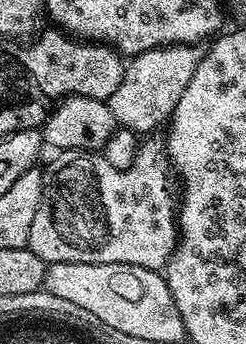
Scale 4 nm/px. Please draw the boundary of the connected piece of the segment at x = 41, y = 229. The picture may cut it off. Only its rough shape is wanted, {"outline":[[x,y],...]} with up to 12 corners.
{"outline":[[163,141],[116,170],[59,151],[29,248],[47,265],[165,269],[178,247]]}

